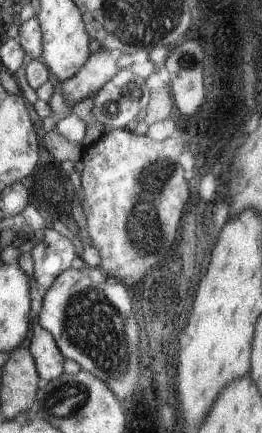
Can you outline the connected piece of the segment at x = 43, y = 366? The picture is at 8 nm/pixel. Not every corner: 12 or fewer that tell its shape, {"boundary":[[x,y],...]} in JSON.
{"boundary":[[29,278],[30,351],[44,382],[65,370],[55,336],[38,320],[43,295]]}

